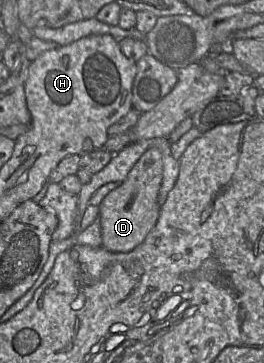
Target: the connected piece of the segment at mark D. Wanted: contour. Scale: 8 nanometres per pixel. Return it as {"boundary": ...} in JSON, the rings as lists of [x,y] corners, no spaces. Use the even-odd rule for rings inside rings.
{"boundary":[[[157,147],[146,150],[126,179],[99,204],[102,247],[111,252],[129,252],[141,244],[154,228],[160,214],[158,194],[163,179],[163,156]]]}

